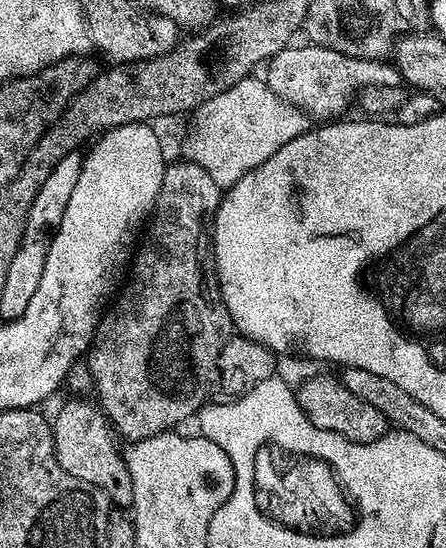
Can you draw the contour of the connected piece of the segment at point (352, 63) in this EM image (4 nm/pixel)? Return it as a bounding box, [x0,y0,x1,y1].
[264,45,403,121]

